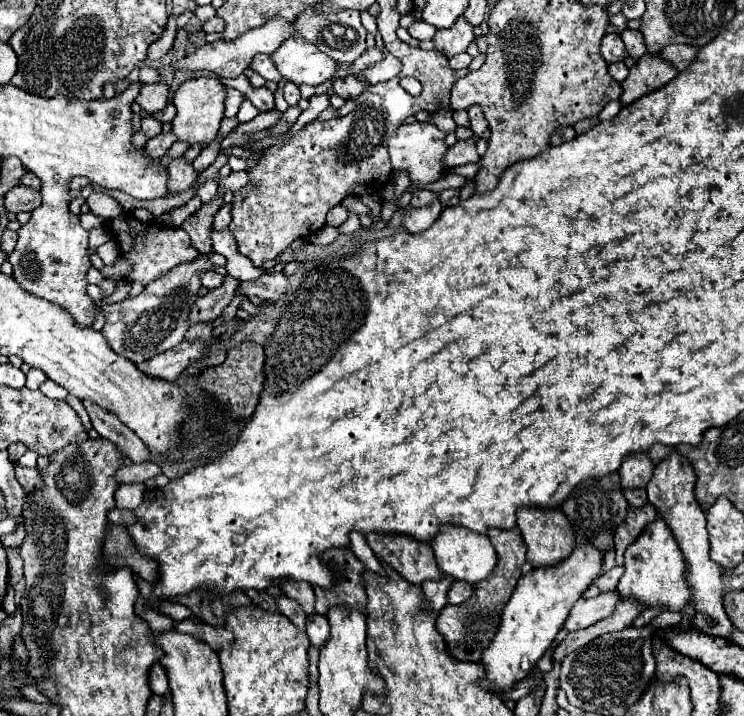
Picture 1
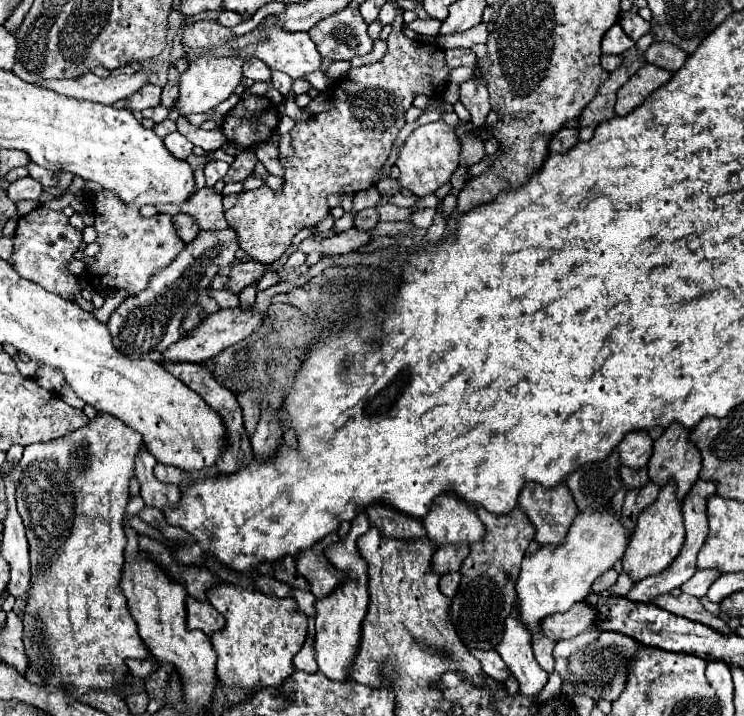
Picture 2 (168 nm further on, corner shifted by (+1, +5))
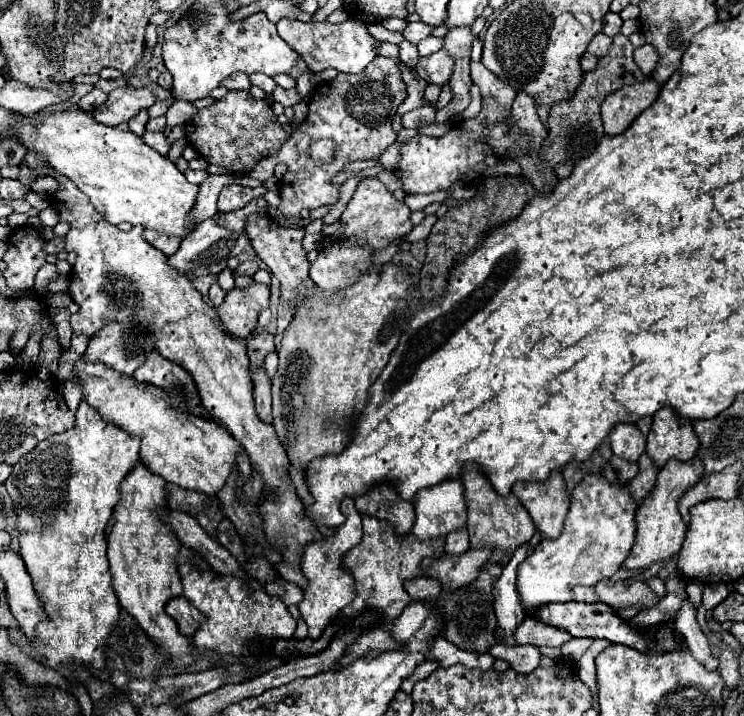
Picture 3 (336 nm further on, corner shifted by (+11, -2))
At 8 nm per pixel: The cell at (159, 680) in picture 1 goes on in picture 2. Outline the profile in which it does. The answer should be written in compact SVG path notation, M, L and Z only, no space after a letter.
M127 659L125 663L127 663L127 667L129 667L129 671L131 671L131 675L133 675L135 679L143 679L143 677L147 677L151 671L155 671L155 663L151 663L151 661L147 659Z

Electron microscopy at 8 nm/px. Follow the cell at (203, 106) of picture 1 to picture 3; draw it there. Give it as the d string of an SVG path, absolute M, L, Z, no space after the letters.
M197 4L177 22L177 26L165 30L163 60L173 74L173 96L177 100L195 102L207 98L235 72L263 72L267 76L289 74L295 68L299 54L277 34L275 24L263 12L257 12L243 22L229 22L227 10L221 4L213 8Z

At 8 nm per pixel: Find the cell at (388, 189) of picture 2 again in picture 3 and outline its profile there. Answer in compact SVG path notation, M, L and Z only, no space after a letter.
M384 169L378 174L378 178L391 192L401 189L401 183L399 182L399 179L392 171Z

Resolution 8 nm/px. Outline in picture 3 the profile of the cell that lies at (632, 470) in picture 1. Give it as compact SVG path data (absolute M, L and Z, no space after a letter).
M617 424L613 434L609 434L609 442L613 454L627 462L637 462L645 452L645 436L637 430L635 424Z

